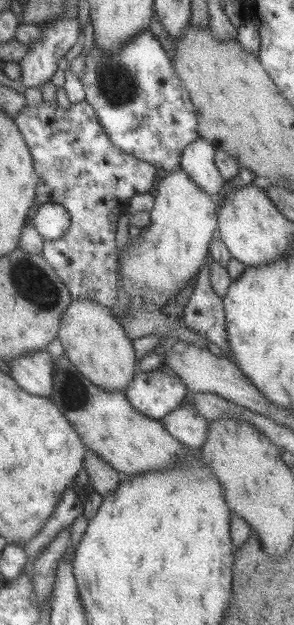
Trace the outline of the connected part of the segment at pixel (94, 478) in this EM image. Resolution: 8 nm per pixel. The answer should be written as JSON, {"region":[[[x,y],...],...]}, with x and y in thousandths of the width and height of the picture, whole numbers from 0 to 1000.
{"region":[[[296,720],[286,728],[279,747],[296,754],[299,771],[316,784],[344,794],[384,786],[415,766],[371,741],[350,738],[330,725]]]}

